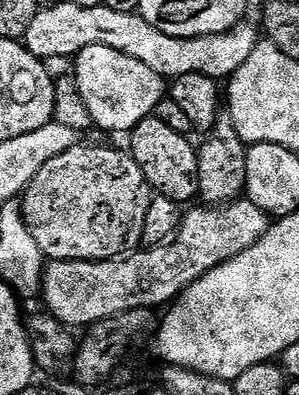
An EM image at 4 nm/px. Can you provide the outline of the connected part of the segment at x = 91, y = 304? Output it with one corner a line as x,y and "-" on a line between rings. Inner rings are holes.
243,196
229,204
198,204
193,208
187,209
182,215
182,223
178,231
174,233
174,237
168,242
163,242
160,246
146,246
137,252
131,252
112,262
50,262
47,265
46,273
42,276
42,298
46,302
45,309
53,314
56,320
60,320
65,326
71,328
88,328
92,324
96,324
100,320
108,320
112,316
120,316
124,312
132,312
133,310
150,310
154,306
165,307
167,304
173,303
179,294
183,294
193,282
200,280
212,268
224,265
228,260
235,258
240,252
244,252
248,248
252,248
252,244
256,244
263,238
266,231
270,229
271,219
260,208
256,208
256,204
252,204
249,198

